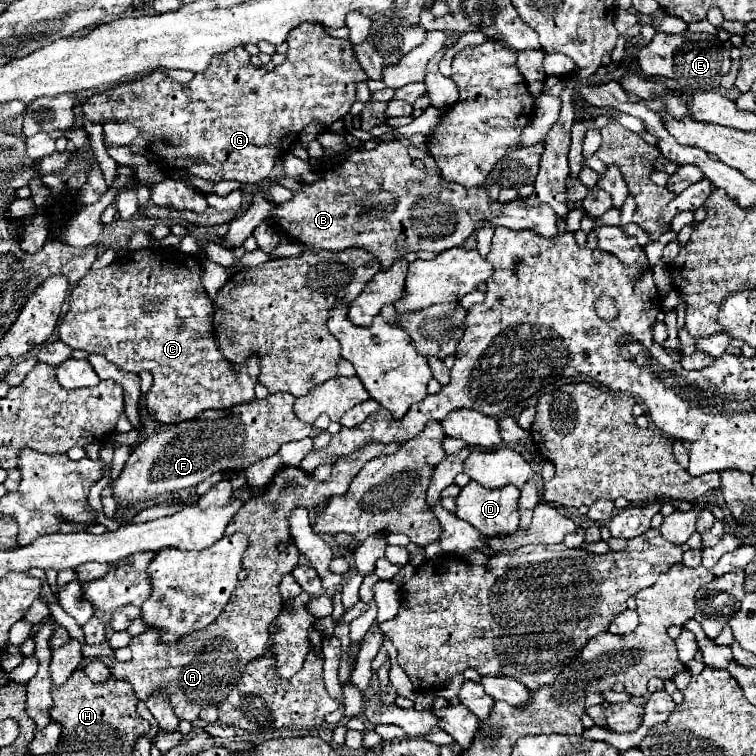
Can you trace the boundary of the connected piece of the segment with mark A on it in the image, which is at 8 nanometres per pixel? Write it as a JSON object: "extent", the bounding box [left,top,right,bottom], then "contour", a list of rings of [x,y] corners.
{"extent":[118,441,400,721],"contour":[[[368,441],[356,453],[350,453],[348,457],[340,457],[338,465],[332,467],[332,473],[330,473],[330,477],[326,481],[318,481],[318,479],[314,479],[314,475],[310,475],[310,473],[306,473],[306,471],[302,471],[298,467],[284,467],[270,481],[270,485],[268,485],[268,489],[266,489],[264,495],[252,497],[250,501],[246,501],[246,509],[240,509],[240,517],[236,517],[236,521],[232,521],[232,525],[228,525],[228,529],[226,529],[226,535],[232,535],[236,531],[242,531],[242,533],[248,535],[248,541],[250,541],[248,543],[248,549],[244,551],[244,559],[242,559],[242,569],[246,569],[248,577],[236,585],[238,591],[234,591],[234,595],[232,595],[236,599],[230,599],[228,601],[228,605],[224,607],[224,611],[220,613],[220,617],[212,625],[208,625],[208,629],[190,633],[188,637],[180,637],[180,641],[176,641],[176,643],[166,645],[160,639],[160,631],[158,629],[150,629],[146,633],[134,637],[132,643],[130,643],[132,659],[126,661],[126,663],[120,663],[120,667],[118,667],[120,671],[118,673],[122,675],[124,681],[128,681],[134,687],[136,697],[142,699],[142,701],[146,701],[146,697],[152,695],[154,691],[164,693],[172,701],[172,707],[174,707],[178,719],[186,719],[186,721],[194,721],[204,707],[218,705],[220,701],[224,701],[224,697],[228,697],[232,685],[236,685],[236,681],[240,681],[242,667],[248,661],[260,657],[264,653],[264,649],[270,645],[268,625],[280,615],[280,611],[284,607],[284,599],[280,597],[278,585],[280,585],[282,577],[288,575],[296,567],[296,563],[300,561],[300,553],[298,553],[296,545],[288,545],[288,549],[284,553],[278,553],[276,547],[280,543],[292,539],[290,525],[288,525],[288,517],[290,517],[292,509],[304,505],[310,511],[314,511],[316,507],[324,505],[324,501],[330,501],[332,497],[340,497],[340,493],[346,493],[346,489],[352,483],[352,479],[358,475],[358,471],[370,459],[374,459],[380,453],[394,453],[398,447],[400,447],[400,443],[388,443],[388,445],[384,445],[384,443]]]}

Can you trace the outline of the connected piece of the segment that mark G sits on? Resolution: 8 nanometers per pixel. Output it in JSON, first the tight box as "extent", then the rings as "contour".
{"extent":[82,25,368,185],"contour":[[[300,25],[288,35],[288,47],[284,63],[272,71],[254,67],[248,51],[240,47],[212,57],[210,65],[202,73],[196,73],[188,85],[182,85],[170,79],[162,69],[156,69],[142,79],[120,83],[112,89],[90,95],[82,101],[82,111],[90,121],[110,119],[116,123],[136,125],[140,135],[150,141],[150,151],[168,167],[178,167],[206,181],[232,179],[254,185],[268,177],[276,159],[290,149],[304,125],[316,119],[330,127],[334,121],[348,115],[356,101],[356,83],[368,81],[364,69],[356,61],[352,43],[348,39],[330,37],[322,25]]]}

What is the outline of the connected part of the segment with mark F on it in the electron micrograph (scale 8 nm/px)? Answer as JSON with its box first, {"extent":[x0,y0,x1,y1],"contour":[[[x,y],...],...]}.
{"extent":[114,393,312,505],"contour":[[[276,393],[230,409],[206,409],[194,419],[180,421],[166,431],[150,435],[136,445],[114,483],[116,501],[120,505],[132,505],[154,495],[196,487],[212,473],[244,471],[254,461],[278,453],[284,443],[308,437],[312,425],[296,419],[292,413],[294,401],[288,393]]]}

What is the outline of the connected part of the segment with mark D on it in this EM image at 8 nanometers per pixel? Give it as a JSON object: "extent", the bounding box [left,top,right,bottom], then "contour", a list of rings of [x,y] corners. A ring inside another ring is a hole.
{"extent":[456,481,520,537],"contour":[[[470,481],[456,497],[458,503],[456,515],[468,521],[472,527],[476,527],[484,537],[508,535],[518,529],[518,497],[520,497],[520,489],[516,485],[508,485],[500,489],[484,489],[480,483]]]}

